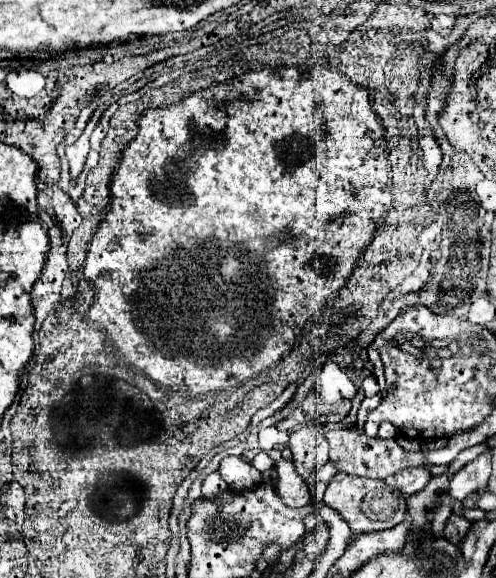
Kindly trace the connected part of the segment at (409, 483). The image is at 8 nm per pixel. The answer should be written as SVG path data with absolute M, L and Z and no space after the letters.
M422 467L404 469L404 471L398 471L398 473L394 475L396 487L398 487L404 495L414 495L414 493L418 493L420 489L424 489L424 487L428 485L430 479L432 479L432 475L428 473L428 469L422 469Z

